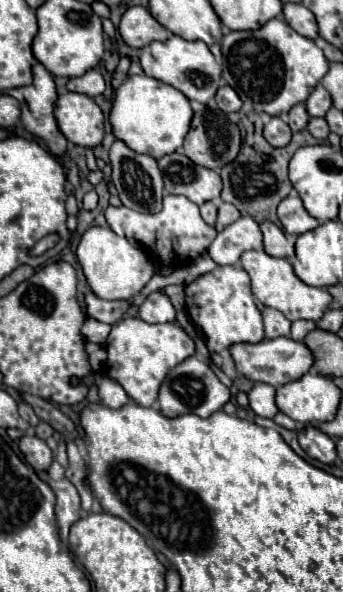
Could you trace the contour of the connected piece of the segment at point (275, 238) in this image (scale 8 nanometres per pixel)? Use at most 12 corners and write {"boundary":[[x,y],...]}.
{"boundary":[[262,221],[264,251],[286,257],[286,235],[270,221]]}

